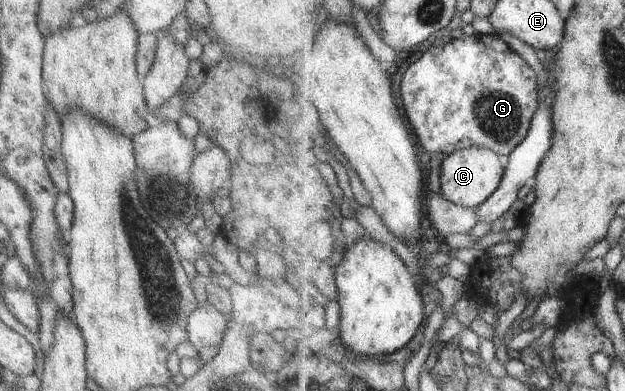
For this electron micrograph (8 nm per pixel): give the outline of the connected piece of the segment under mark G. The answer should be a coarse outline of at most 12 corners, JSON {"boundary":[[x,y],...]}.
{"boundary":[[499,35],[435,43],[398,97],[427,154],[510,156],[537,73]]}

